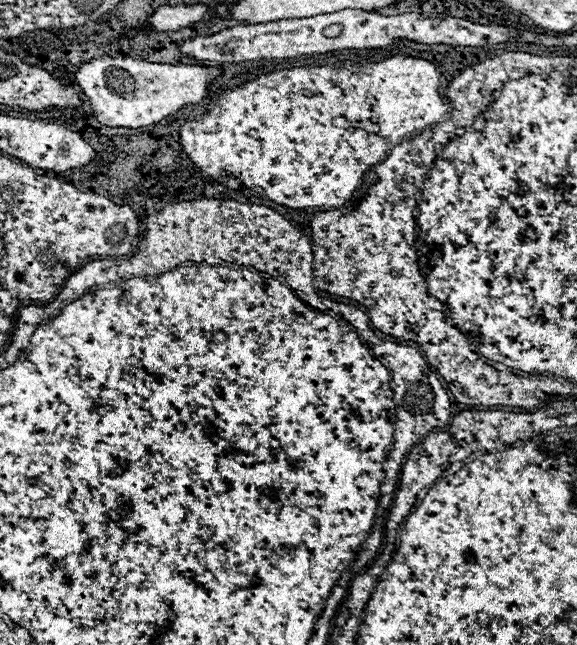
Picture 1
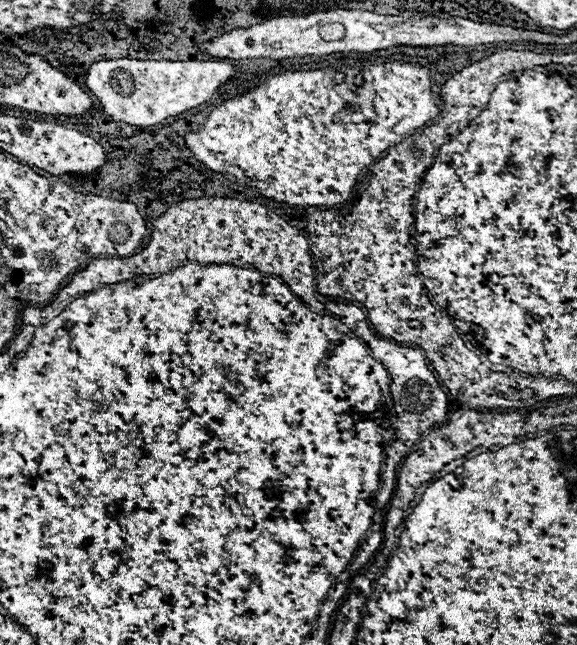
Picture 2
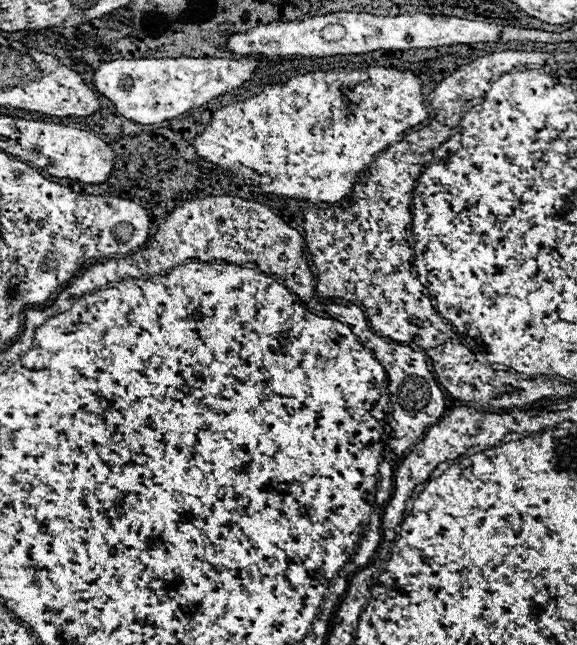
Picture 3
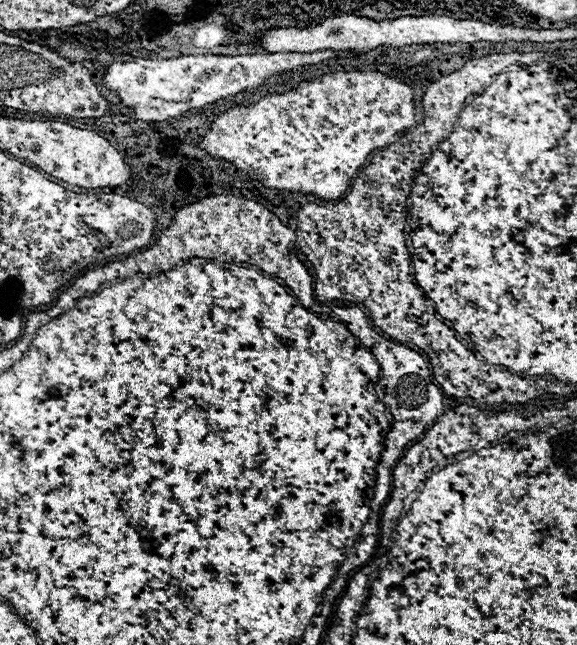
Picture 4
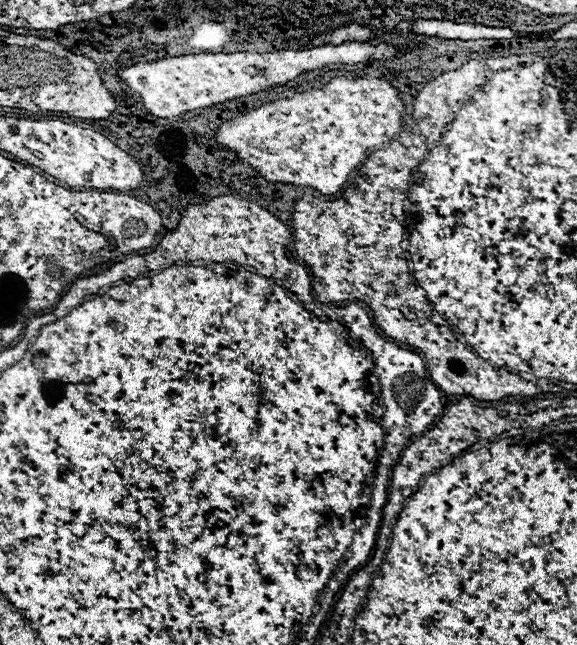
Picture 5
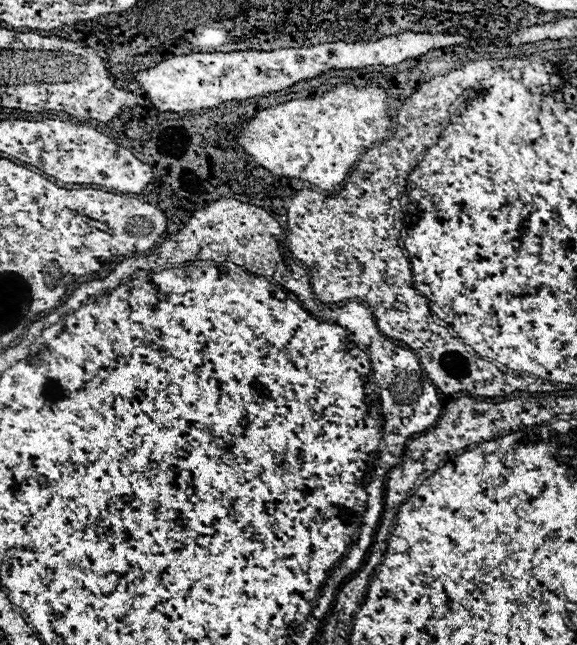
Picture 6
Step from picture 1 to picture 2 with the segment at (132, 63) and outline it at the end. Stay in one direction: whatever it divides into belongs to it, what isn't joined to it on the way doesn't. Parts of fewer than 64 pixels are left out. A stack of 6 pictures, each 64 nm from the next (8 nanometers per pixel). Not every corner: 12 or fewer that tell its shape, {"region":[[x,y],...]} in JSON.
{"region":[[100,60],[84,86],[112,122],[206,102],[224,60]]}

